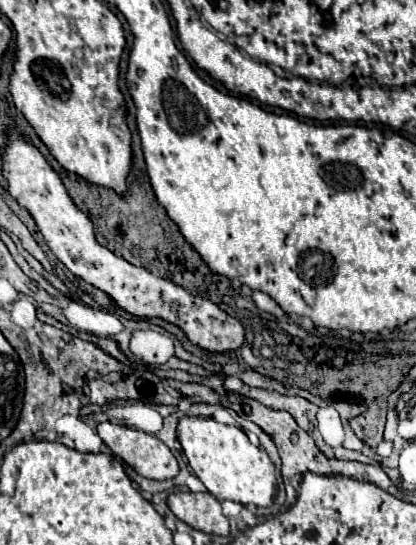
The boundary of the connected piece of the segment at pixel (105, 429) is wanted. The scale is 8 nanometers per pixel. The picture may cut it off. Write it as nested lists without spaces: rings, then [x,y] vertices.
[[[104,422],[98,424],[98,436],[104,440],[104,444],[112,450],[112,454],[116,454],[118,458],[122,458],[128,466],[132,466],[140,476],[150,478],[150,480],[170,480],[174,476],[178,476],[178,460],[174,458],[174,454],[170,452],[170,448],[158,440],[152,434],[128,428],[124,424],[118,422]]]

